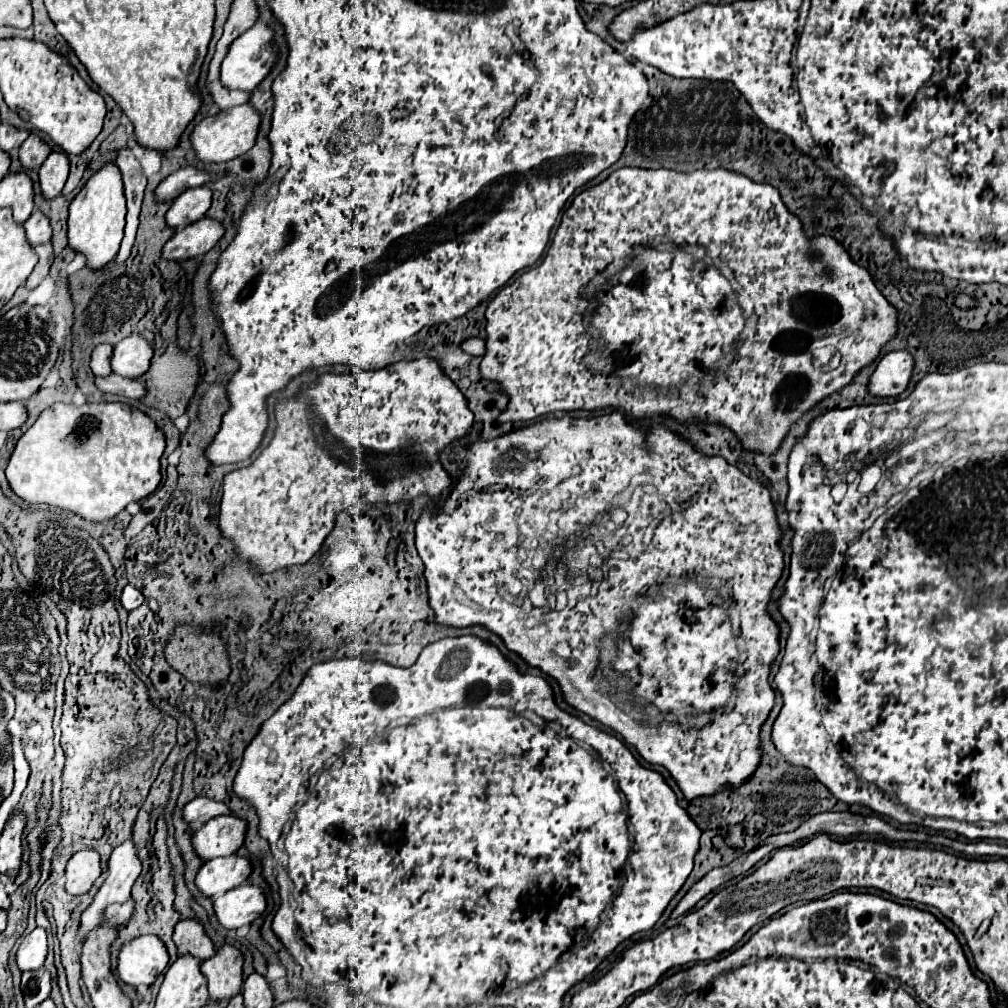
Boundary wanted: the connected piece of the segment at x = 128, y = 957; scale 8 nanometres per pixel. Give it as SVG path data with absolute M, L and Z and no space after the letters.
M140 936L118 952L118 978L134 988L150 986L168 964L168 952L158 936Z

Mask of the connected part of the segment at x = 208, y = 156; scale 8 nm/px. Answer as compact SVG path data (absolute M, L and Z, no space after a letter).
M250 104L234 106L234 108L226 110L226 112L204 118L192 130L190 144L192 144L192 148L196 152L196 158L200 162L204 162L204 164L222 164L222 162L234 160L236 156L242 156L244 152L248 152L254 146L258 126L260 126L260 114Z

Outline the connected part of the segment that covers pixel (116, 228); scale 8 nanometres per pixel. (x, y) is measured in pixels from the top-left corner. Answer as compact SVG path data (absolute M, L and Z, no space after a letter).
M116 164L102 166L86 186L76 194L70 204L68 216L68 246L86 256L86 266L92 270L100 270L116 258L116 250L120 248L120 240L124 234L124 216L126 216L126 198L122 190L122 176Z

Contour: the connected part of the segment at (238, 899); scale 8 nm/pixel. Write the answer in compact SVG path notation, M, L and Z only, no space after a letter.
M238 886L214 900L214 914L220 926L236 930L254 922L266 908L266 898L258 886Z

